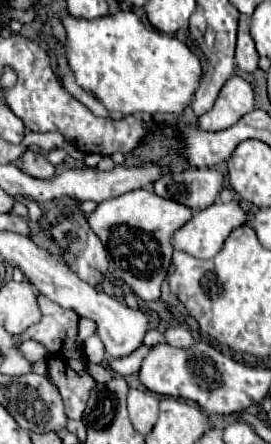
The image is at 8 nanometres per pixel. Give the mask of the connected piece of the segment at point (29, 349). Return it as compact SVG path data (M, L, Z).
M27 340L20 344L20 352L26 356L26 360L30 362L38 362L44 360L48 356L48 350L44 344L40 344L34 340Z

